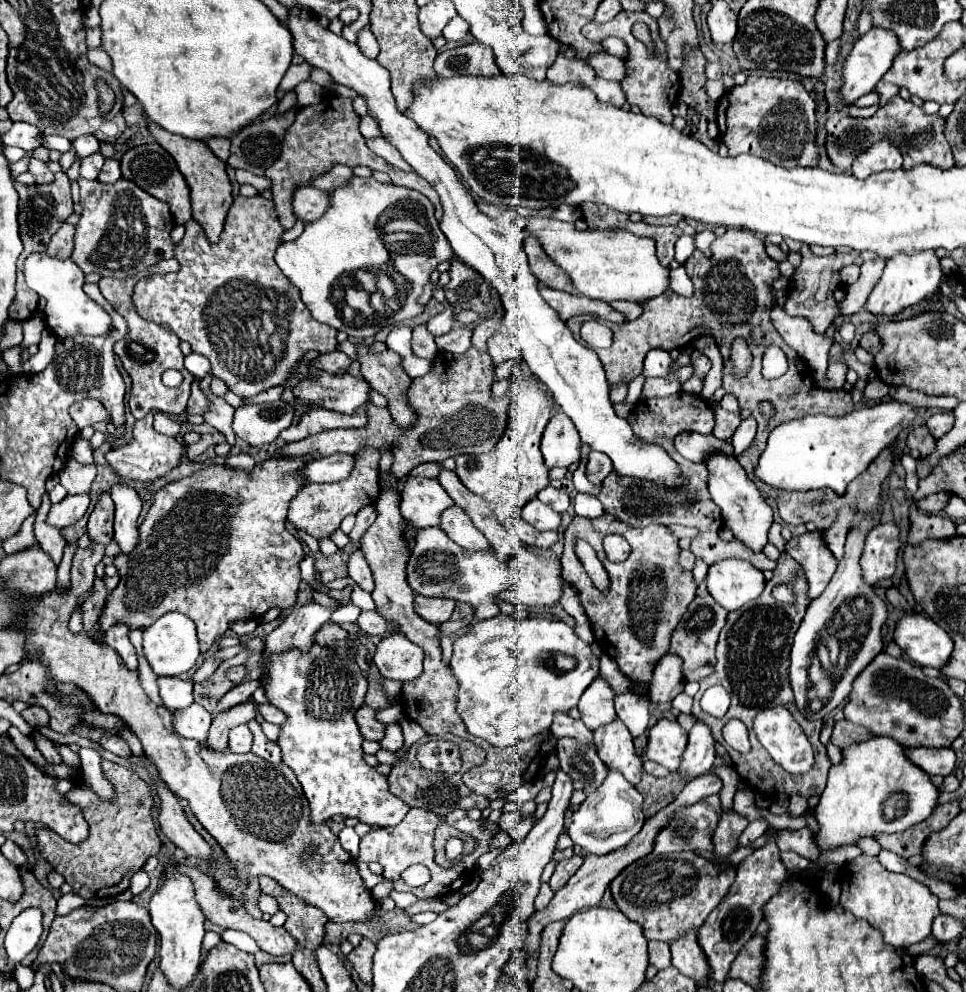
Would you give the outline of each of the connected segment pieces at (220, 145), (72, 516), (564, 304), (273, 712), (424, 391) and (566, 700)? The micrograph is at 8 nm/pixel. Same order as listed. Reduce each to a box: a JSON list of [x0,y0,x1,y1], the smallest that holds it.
[[207,138,229,160],[47,494,89,530],[539,288,625,322],[259,704,285,726],[273,318,509,480],[451,614,599,746]]

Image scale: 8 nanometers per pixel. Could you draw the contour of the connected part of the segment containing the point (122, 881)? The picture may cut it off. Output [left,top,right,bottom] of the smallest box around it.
[35,762,161,900]

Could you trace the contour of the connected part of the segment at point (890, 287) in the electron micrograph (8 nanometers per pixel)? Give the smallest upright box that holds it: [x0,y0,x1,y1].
[865,250,945,316]

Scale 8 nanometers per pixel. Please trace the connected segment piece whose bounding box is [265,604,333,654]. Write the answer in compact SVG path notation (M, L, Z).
M305 604L301 608L295 608L285 622L275 628L267 640L265 648L273 650L273 654L281 654L281 650L309 650L313 646L313 634L329 622L333 608L319 606L319 604Z

